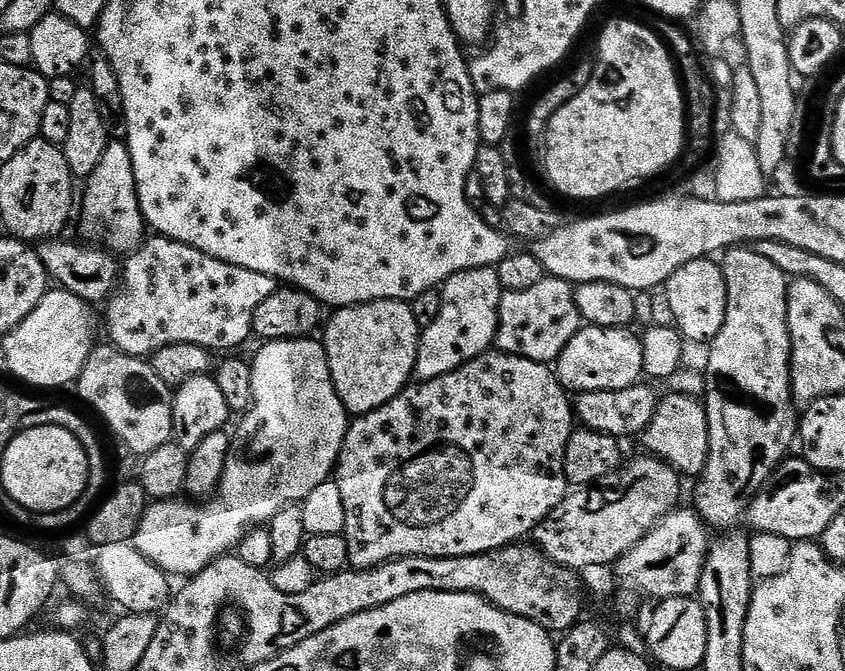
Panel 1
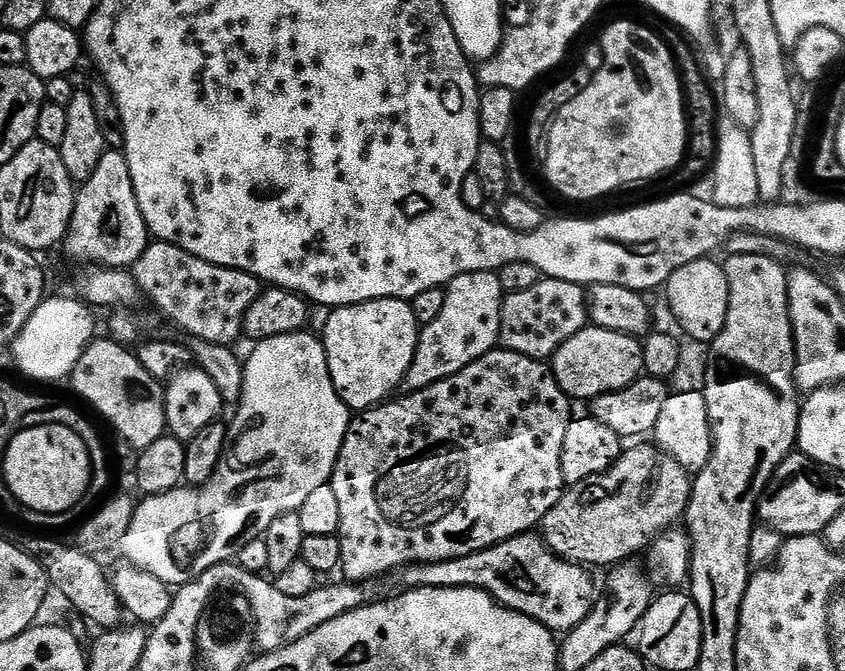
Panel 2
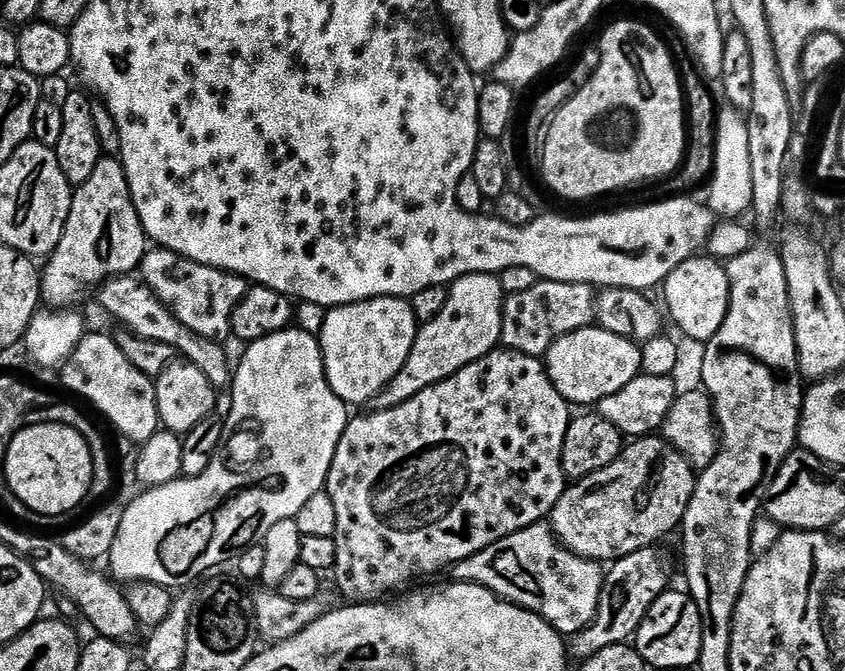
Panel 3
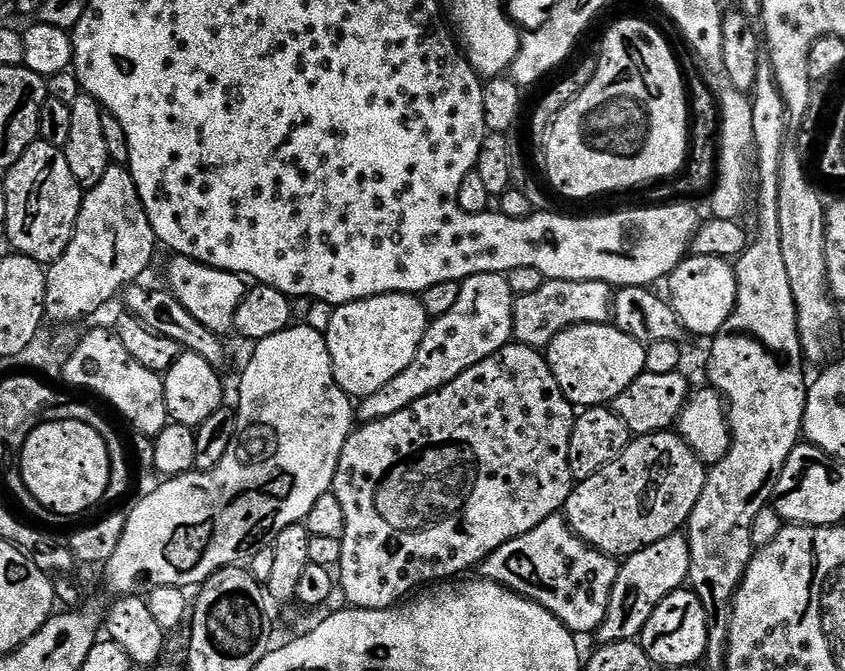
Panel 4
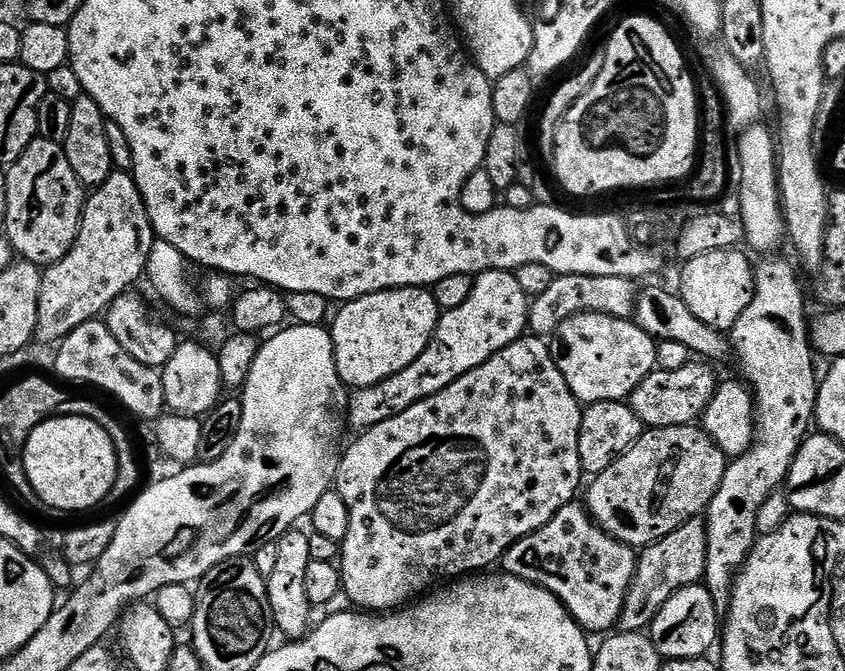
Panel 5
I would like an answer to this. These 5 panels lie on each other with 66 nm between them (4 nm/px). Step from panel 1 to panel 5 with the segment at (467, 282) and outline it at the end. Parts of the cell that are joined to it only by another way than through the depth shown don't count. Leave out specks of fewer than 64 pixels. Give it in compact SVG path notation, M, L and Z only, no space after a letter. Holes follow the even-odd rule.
M490 270L479 273L471 281L469 296L460 306L445 311L436 324L436 333L422 354L406 370L369 388L358 388L351 393L346 413L346 424L359 434L386 422L404 408L417 404L428 396L453 384L462 374L482 366L494 354L525 335L528 325L530 298L518 286L515 271Z

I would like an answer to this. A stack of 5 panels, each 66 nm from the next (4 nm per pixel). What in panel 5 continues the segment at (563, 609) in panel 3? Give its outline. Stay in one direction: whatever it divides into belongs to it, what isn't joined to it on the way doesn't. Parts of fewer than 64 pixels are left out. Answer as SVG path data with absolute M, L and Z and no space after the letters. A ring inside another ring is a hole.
M576 502L566 505L537 532L514 542L498 564L504 567L501 568L503 575L524 580L551 595L585 633L608 634L613 631L612 626L617 625L624 595L636 575L638 556L632 553L635 551L629 545L619 543L607 532L599 530L578 505Z

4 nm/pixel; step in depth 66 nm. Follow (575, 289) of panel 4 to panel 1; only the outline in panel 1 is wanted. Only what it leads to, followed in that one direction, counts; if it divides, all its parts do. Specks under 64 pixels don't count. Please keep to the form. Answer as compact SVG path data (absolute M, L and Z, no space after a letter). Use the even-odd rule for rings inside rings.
M548 276L531 290L504 292L500 298L495 347L509 356L521 356L539 364L555 365L562 350L580 332L582 321L573 285L557 276Z

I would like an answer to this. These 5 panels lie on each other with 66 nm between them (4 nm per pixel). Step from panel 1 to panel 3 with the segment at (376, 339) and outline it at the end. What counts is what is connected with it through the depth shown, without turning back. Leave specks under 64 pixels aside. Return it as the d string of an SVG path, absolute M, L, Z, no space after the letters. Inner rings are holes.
M379 296L373 300L363 300L362 302L354 302L353 304L338 304L335 308L329 308L323 313L324 325L321 326L320 332L318 331L318 339L320 341L320 349L324 355L324 369L326 370L326 378L330 382L330 386L334 390L334 394L338 394L338 398L343 400L349 406L355 404L367 405L375 396L379 395L381 391L388 384L391 384L396 375L401 372L406 366L406 360L410 358L410 350L416 341L416 333L418 331L418 323L415 318L414 310L411 303L407 299L399 296Z

